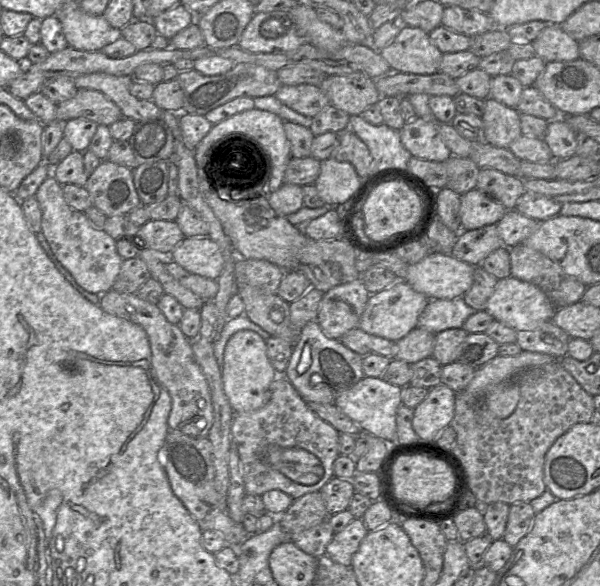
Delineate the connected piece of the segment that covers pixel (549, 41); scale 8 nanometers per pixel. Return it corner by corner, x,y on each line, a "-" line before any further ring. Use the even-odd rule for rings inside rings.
560,26
544,28
532,42
536,56
546,63
574,61
580,58
579,42
571,38

